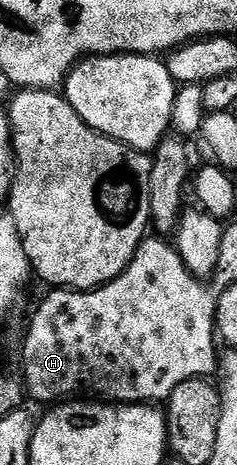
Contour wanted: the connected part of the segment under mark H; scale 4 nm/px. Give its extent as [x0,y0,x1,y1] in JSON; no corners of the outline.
[22,238,220,406]

